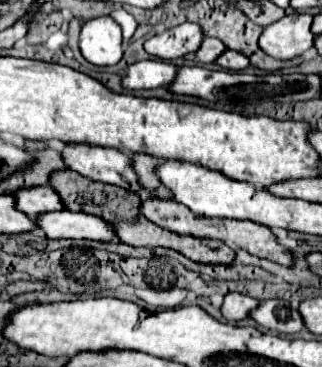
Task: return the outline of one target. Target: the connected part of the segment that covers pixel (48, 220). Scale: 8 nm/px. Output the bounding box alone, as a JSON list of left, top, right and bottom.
[36,211,114,241]

